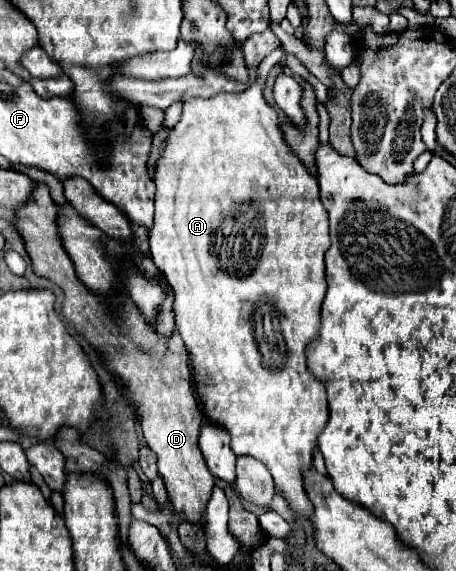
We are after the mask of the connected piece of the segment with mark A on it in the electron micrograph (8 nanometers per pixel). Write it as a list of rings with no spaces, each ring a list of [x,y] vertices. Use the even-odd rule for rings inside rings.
[[[282,46],[271,52],[258,67],[258,78],[253,86],[249,86],[245,92],[239,94],[217,94],[211,98],[191,98],[183,102],[183,112],[179,122],[169,130],[167,146],[157,158],[155,164],[155,220],[149,230],[149,250],[155,266],[165,274],[167,282],[175,290],[175,320],[177,330],[183,336],[189,356],[191,356],[191,376],[195,384],[195,392],[199,396],[199,402],[203,406],[203,412],[211,424],[217,424],[227,428],[231,436],[231,450],[241,456],[249,454],[257,460],[261,460],[267,470],[271,472],[275,480],[275,488],[281,490],[285,500],[289,502],[291,510],[297,516],[309,518],[311,514],[311,502],[303,488],[303,470],[311,466],[313,450],[317,446],[317,436],[327,424],[327,398],[325,398],[325,386],[319,382],[307,368],[305,348],[307,344],[317,336],[319,330],[319,312],[321,302],[325,298],[325,262],[323,254],[329,248],[329,224],[327,224],[327,212],[319,198],[319,182],[315,176],[309,174],[309,170],[299,162],[295,154],[291,154],[287,142],[283,140],[283,132],[279,128],[277,112],[265,102],[263,98],[263,84],[271,68],[280,61],[284,54]]]

